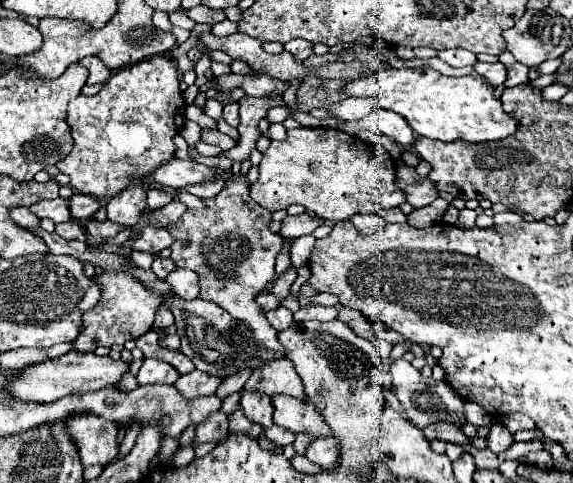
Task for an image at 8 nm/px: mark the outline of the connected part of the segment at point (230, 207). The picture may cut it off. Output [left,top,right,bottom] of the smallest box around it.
[167,174,285,352]

